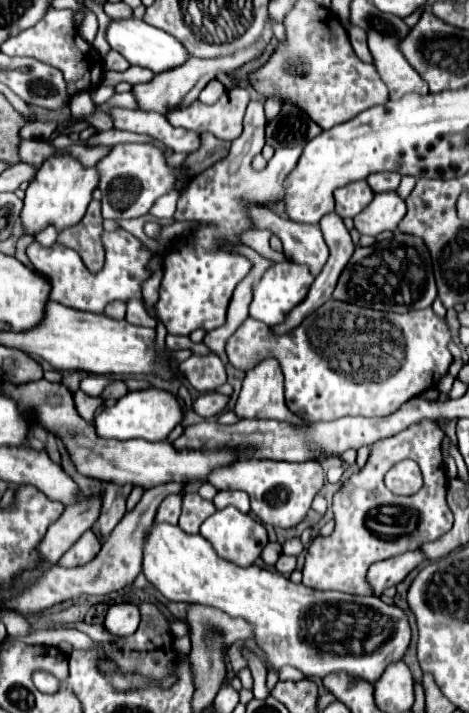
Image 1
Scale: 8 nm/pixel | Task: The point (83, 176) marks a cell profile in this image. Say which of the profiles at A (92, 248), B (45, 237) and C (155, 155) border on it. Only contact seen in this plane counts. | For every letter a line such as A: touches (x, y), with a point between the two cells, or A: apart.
A: touches (79, 221)
B: touches (46, 227)
C: touches (98, 176)

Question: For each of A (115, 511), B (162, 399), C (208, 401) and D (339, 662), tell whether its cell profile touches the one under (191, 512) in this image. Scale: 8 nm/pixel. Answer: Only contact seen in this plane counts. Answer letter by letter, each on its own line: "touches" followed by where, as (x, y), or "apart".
A: apart
B: apart
C: apart
D: touches (187, 532)

